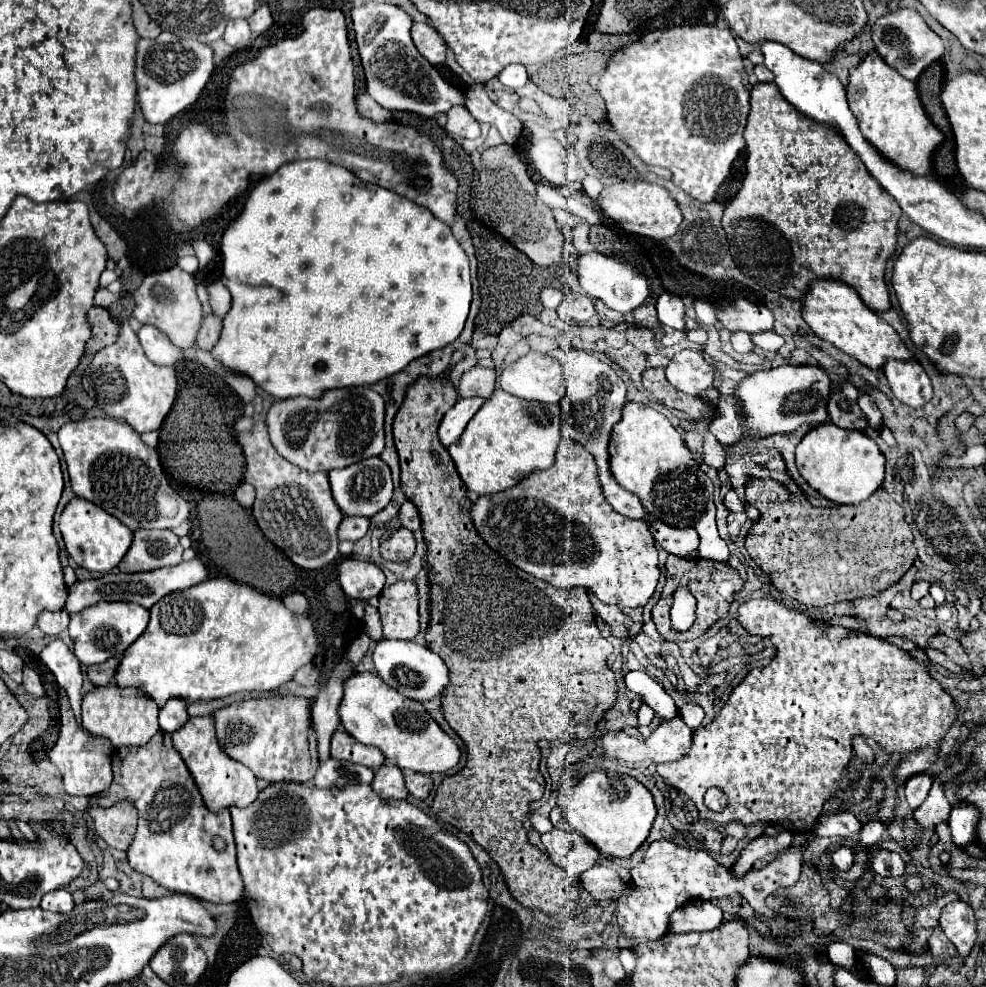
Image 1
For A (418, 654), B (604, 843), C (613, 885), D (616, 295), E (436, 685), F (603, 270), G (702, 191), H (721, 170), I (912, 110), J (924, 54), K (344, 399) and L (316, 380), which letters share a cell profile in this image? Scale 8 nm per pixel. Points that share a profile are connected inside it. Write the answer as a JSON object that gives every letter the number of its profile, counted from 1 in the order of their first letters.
{"A":1,"B":2,"C":3,"D":4,"E":1,"F":4,"G":5,"H":5,"I":6,"J":7,"K":8,"L":9}

